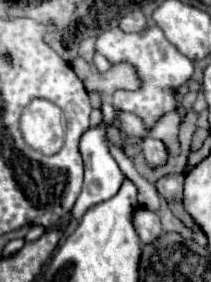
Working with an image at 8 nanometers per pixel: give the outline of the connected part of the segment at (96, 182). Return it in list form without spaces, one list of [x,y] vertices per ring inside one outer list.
[[[103,101],[103,121],[101,125],[97,127],[89,127],[83,135],[81,135],[81,141],[79,141],[79,153],[83,157],[83,167],[85,167],[85,181],[83,181],[83,191],[79,195],[79,199],[75,201],[73,209],[71,209],[71,215],[73,219],[81,219],[83,213],[101,203],[101,201],[107,201],[109,197],[115,195],[115,191],[119,191],[121,187],[121,181],[125,179],[125,175],[121,173],[121,169],[117,167],[113,155],[109,153],[109,137],[107,137],[107,127],[113,123],[115,119],[115,109],[109,101]]]

